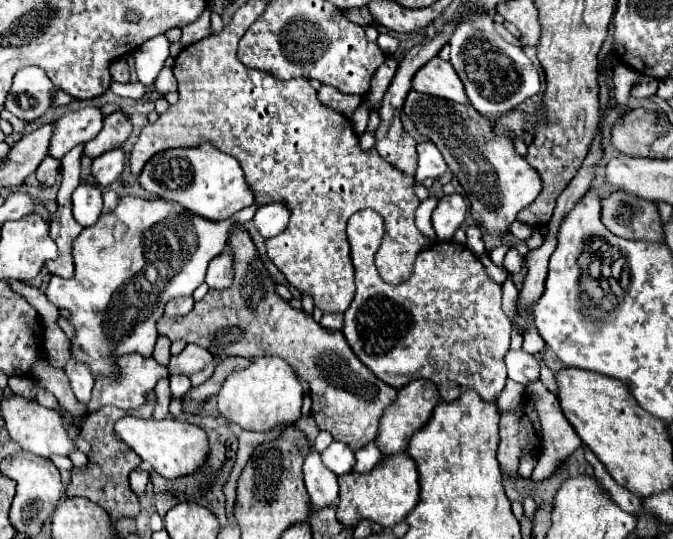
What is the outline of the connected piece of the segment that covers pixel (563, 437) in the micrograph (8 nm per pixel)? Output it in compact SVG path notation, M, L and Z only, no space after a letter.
M535 380L535 382L529 382L527 386L527 398L533 398L533 406L539 414L539 422L541 422L541 438L543 438L543 448L541 448L541 454L539 454L539 462L533 470L533 476L531 480L533 482L539 482L539 480L545 480L553 474L553 470L559 466L559 462L563 462L569 454L573 454L579 446L581 446L581 440L577 436L577 432L573 430L573 426L567 422L567 418L563 416L561 412L561 406L559 406L559 400L553 392L547 390L547 386L541 382L541 380Z

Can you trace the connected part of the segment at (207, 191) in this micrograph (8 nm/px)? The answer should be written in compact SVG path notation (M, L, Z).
M203 144L197 148L175 148L155 154L139 174L139 184L165 200L173 200L185 210L213 222L229 220L235 212L253 204L253 194L243 178L239 162L221 150Z

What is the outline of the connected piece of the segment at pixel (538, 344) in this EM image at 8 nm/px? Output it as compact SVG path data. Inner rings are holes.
M527 320L527 322L529 322L529 330L525 330L525 336L523 336L523 350L529 354L541 352L545 348L545 342L537 334L537 330L533 330L533 320Z

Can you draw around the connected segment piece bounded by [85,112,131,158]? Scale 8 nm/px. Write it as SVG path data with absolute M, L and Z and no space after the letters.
M113 112L109 116L105 116L103 120L103 130L85 144L85 154L89 158L97 158L117 146L121 146L127 136L131 134L131 122L123 112Z

